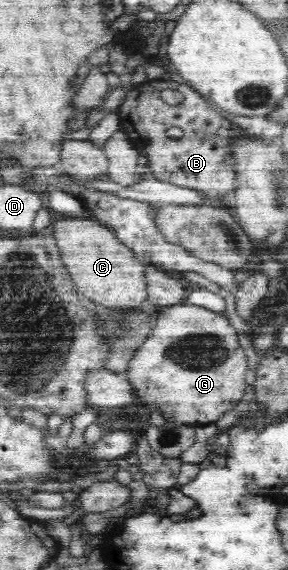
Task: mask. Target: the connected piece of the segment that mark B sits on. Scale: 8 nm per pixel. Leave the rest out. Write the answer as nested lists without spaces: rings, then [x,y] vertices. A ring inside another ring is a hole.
[[[163,79],[147,80],[141,85],[135,85],[126,94],[124,102],[118,109],[118,116],[120,130],[128,135],[128,138],[142,155],[147,156],[150,171],[156,175],[158,180],[192,189],[208,200],[222,200],[234,190],[234,169],[230,165],[229,155],[225,147],[227,146],[226,142],[228,142],[228,138],[234,136],[234,134],[238,134],[240,127],[224,119],[221,114],[217,113],[201,97],[200,92],[197,92],[194,88]],[[164,90],[176,90],[176,92],[180,92],[184,96],[184,100],[176,105],[167,104],[160,97],[160,94]],[[171,126],[180,127],[184,132],[183,136],[179,139],[170,138],[166,130]]]

